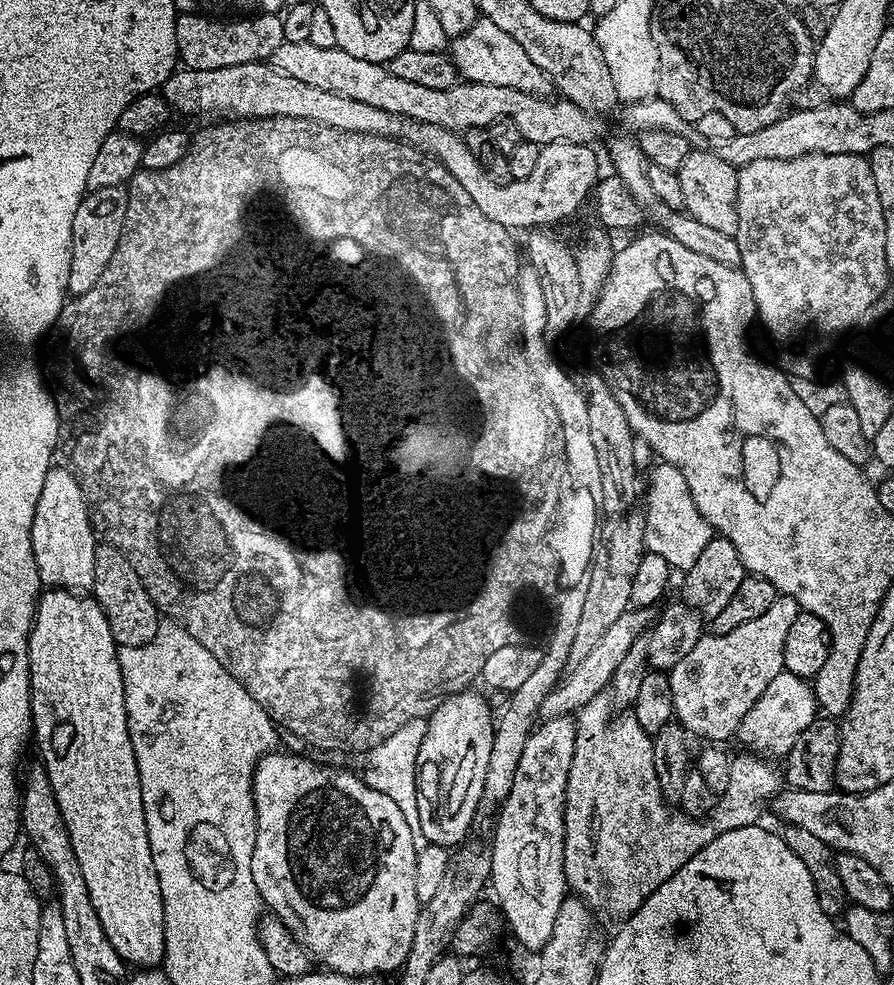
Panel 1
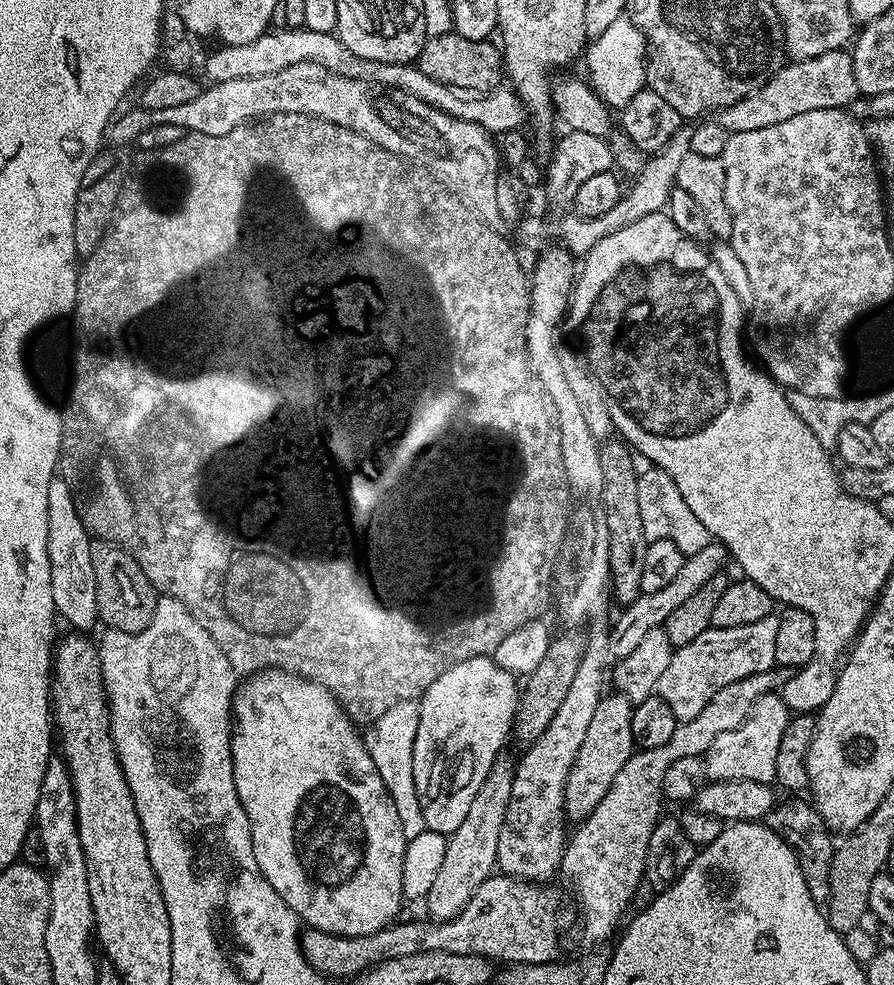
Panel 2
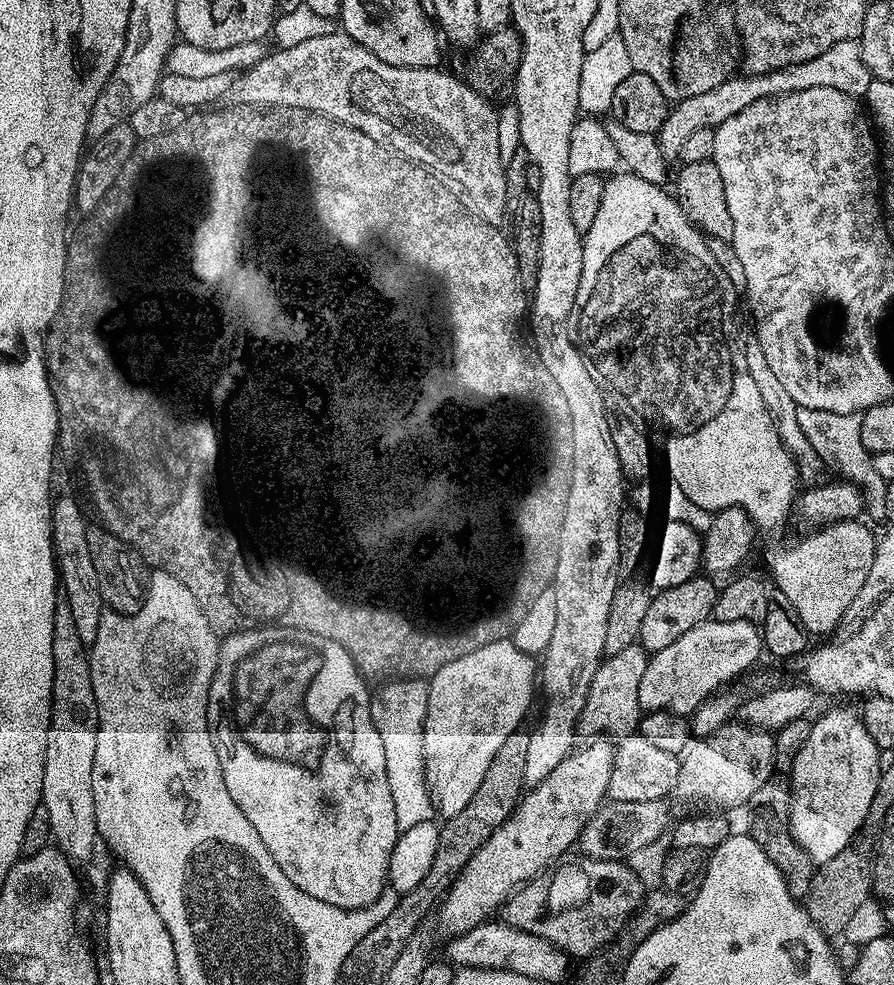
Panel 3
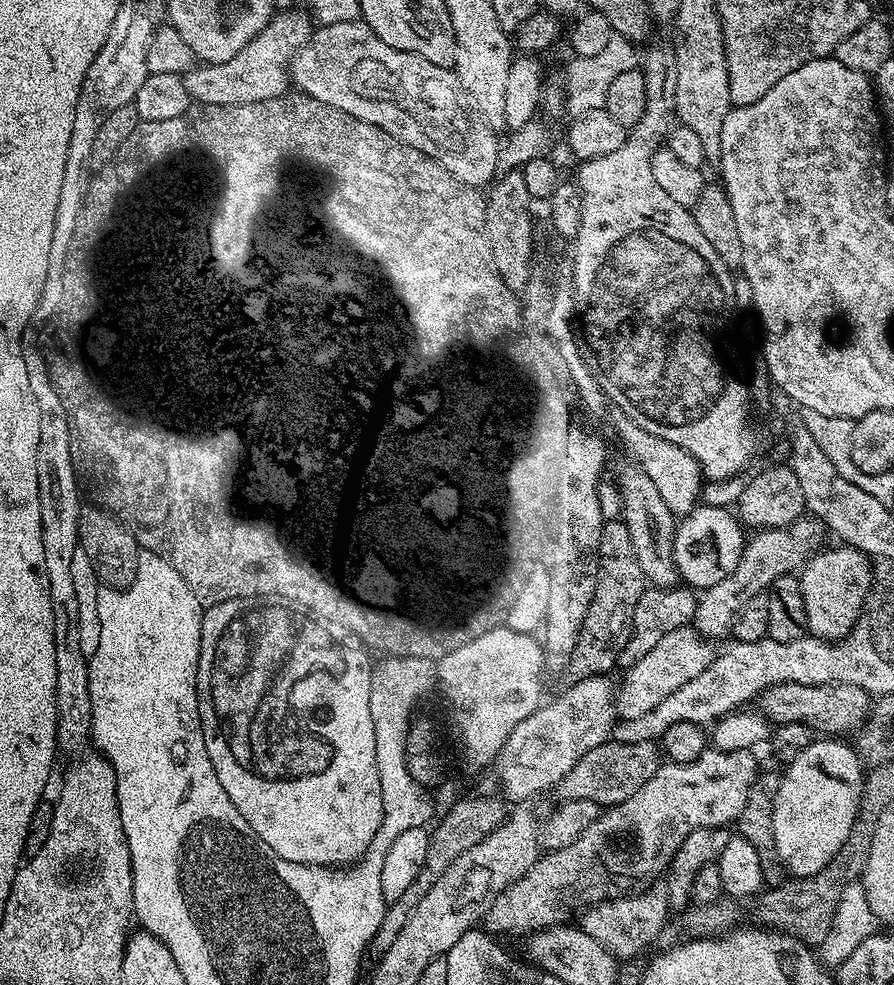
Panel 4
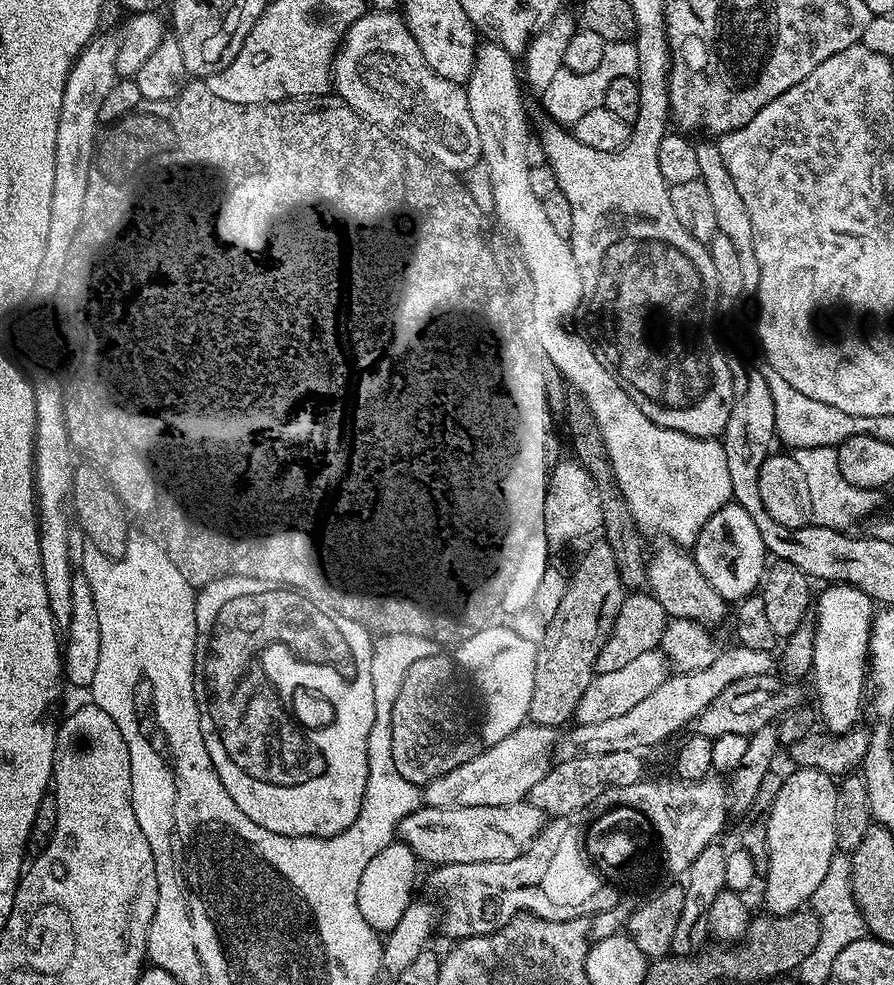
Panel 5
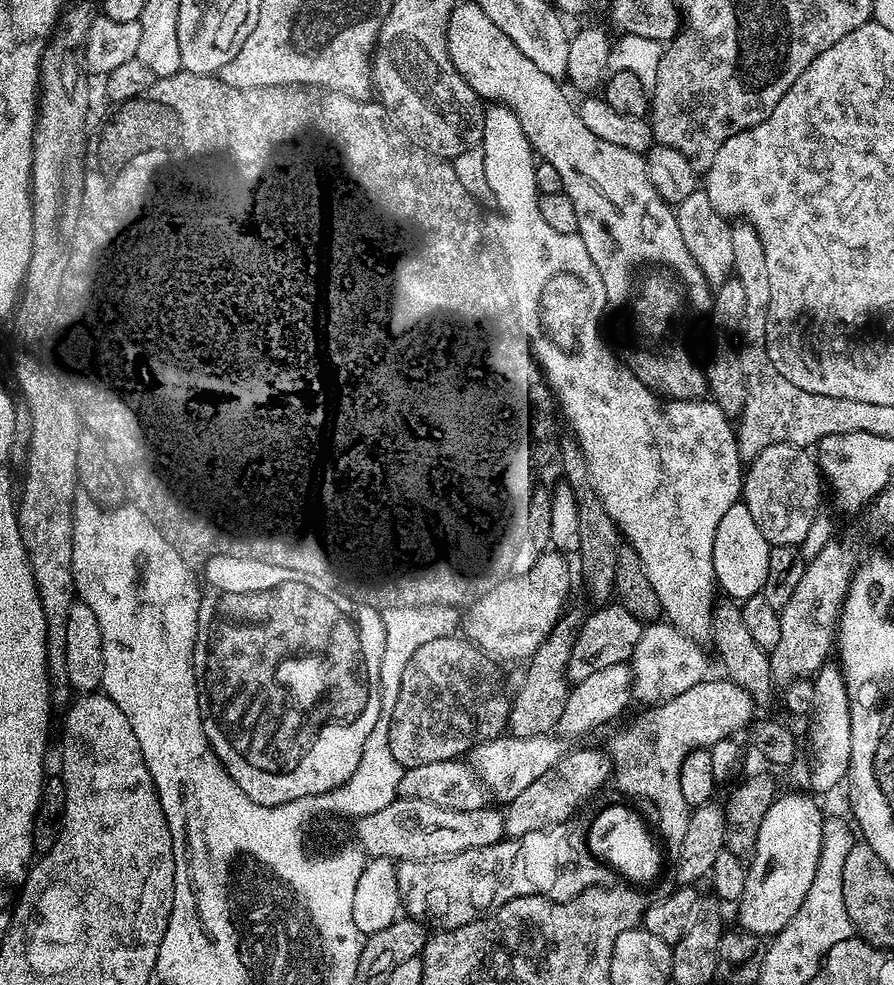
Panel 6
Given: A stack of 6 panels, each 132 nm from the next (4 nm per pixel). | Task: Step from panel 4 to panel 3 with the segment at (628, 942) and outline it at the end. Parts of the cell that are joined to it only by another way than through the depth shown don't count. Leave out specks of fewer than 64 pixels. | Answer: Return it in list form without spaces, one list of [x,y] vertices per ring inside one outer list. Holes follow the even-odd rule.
[[[581,852],[564,853],[508,897],[500,911],[501,919],[516,929],[558,945],[571,957],[587,958],[597,949],[615,940],[625,922],[643,903],[645,885],[642,886],[637,874],[626,864],[628,863],[621,859],[602,860],[585,856]]]

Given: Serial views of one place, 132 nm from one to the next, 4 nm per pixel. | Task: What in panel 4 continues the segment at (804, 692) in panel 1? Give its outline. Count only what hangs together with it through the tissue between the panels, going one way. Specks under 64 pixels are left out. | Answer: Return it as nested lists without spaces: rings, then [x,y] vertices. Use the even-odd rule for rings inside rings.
[[[709,748],[694,762],[661,763],[653,778],[641,789],[621,803],[607,805],[570,846],[557,849],[560,874],[568,874],[568,886],[576,886],[576,878],[584,876],[586,866],[600,856],[604,868],[613,877],[644,884],[640,886],[653,883],[654,878],[661,877],[667,871],[669,862],[687,835],[694,830],[727,827],[740,816],[750,786],[758,775],[752,755],[751,751],[722,752]],[[620,834],[634,835],[634,849],[631,852],[614,850],[610,846],[612,836]]]

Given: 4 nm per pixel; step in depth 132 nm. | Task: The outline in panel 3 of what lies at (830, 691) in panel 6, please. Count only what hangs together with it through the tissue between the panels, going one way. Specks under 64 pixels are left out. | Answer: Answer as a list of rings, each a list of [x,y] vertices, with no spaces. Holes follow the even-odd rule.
[[[855,519],[825,524],[819,530],[809,531],[809,536],[794,541],[789,548],[780,548],[768,556],[775,591],[790,598],[790,606],[798,610],[798,618],[802,618],[802,626],[806,626],[810,634],[832,632],[841,627],[850,602],[854,602],[862,582],[866,582],[878,536],[867,528],[867,523],[860,523]]]

